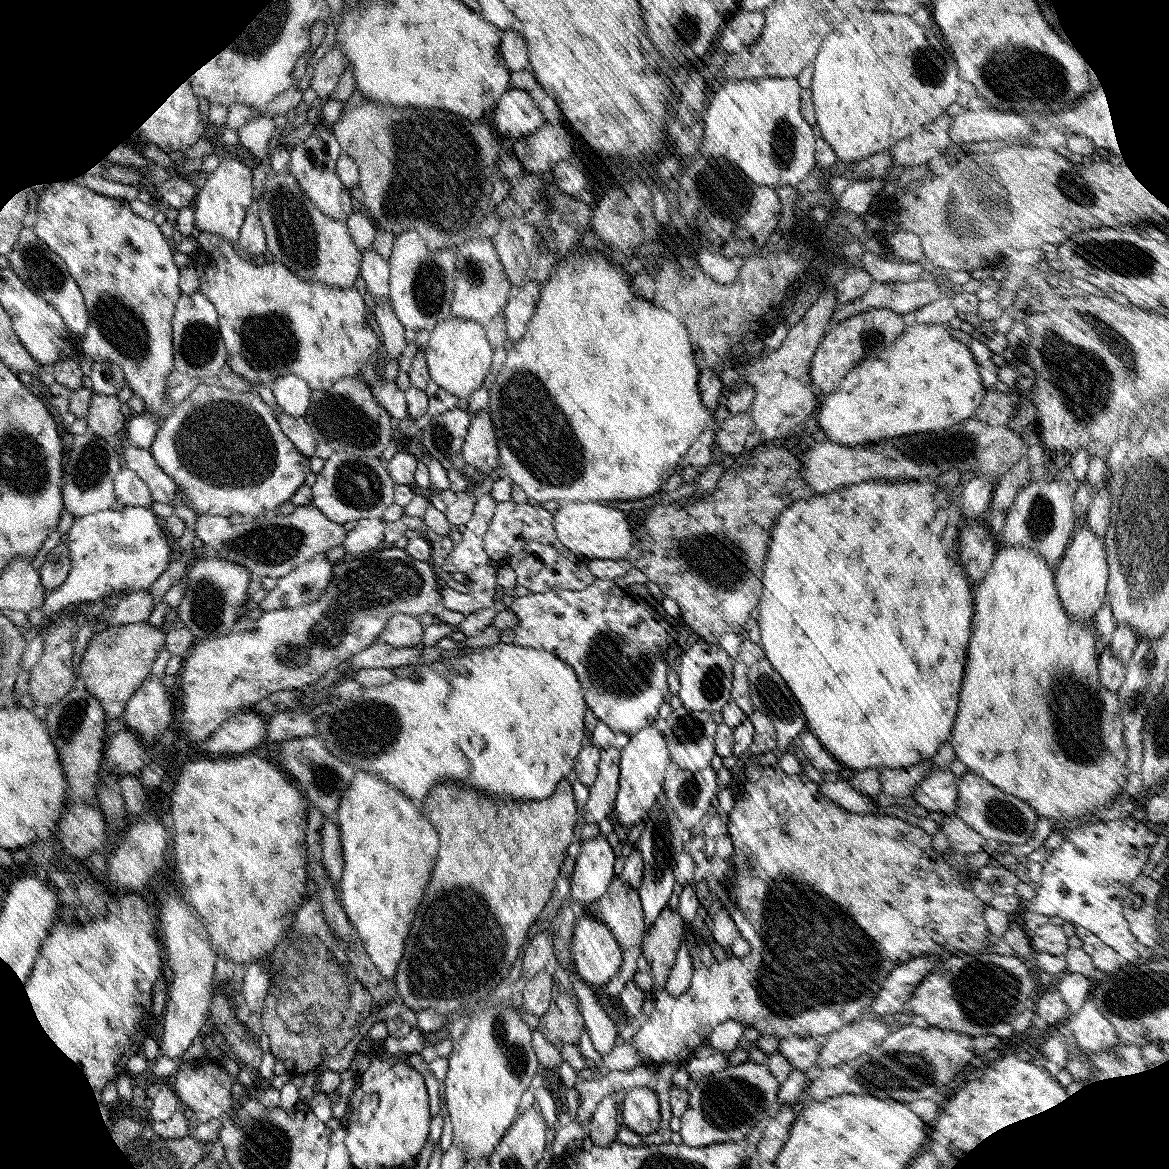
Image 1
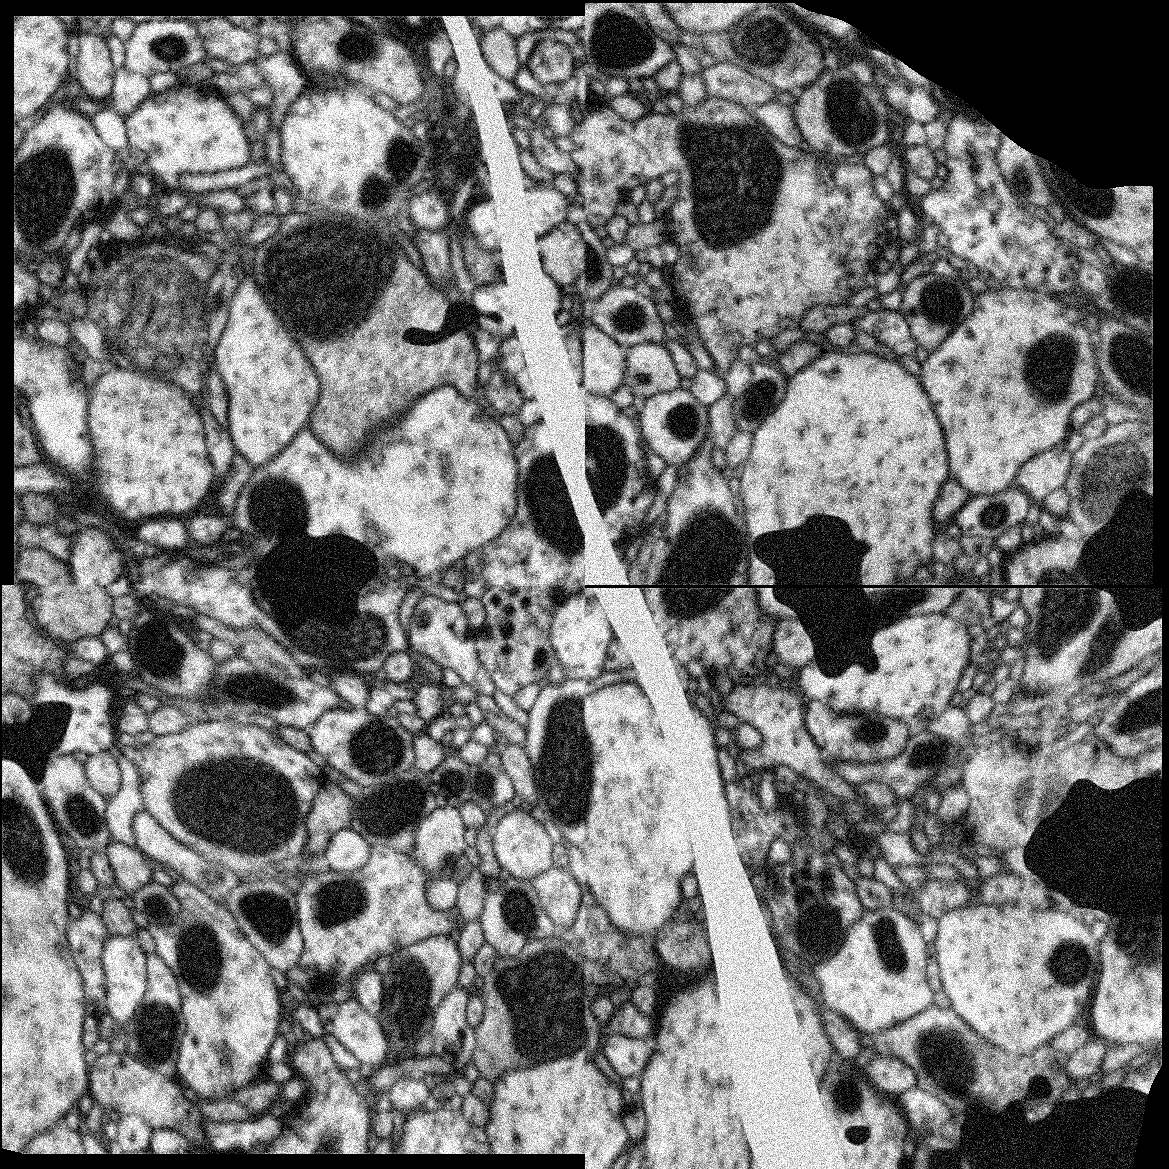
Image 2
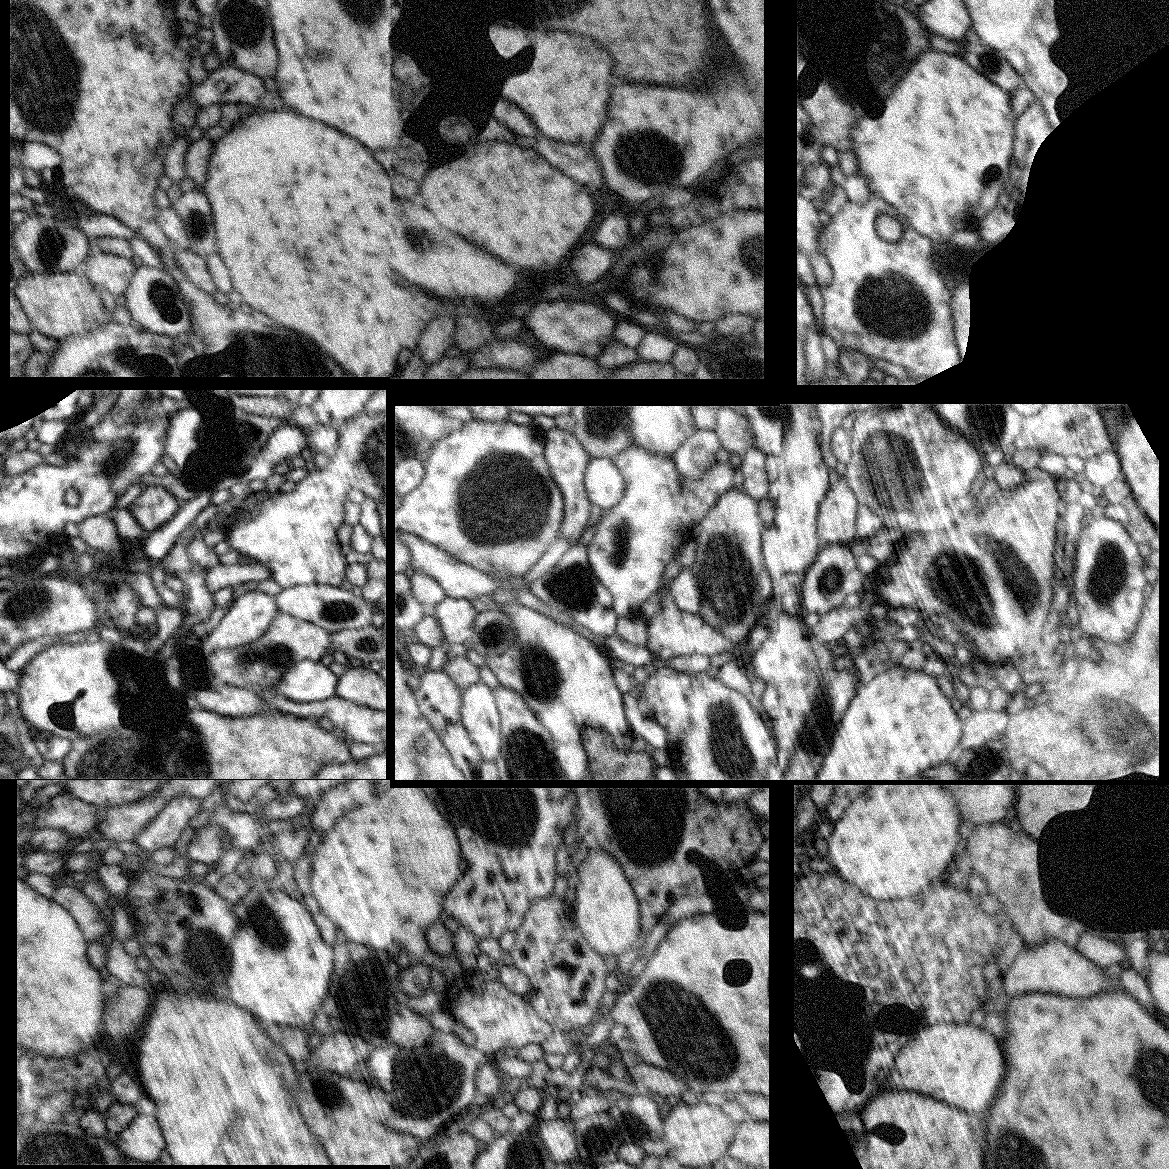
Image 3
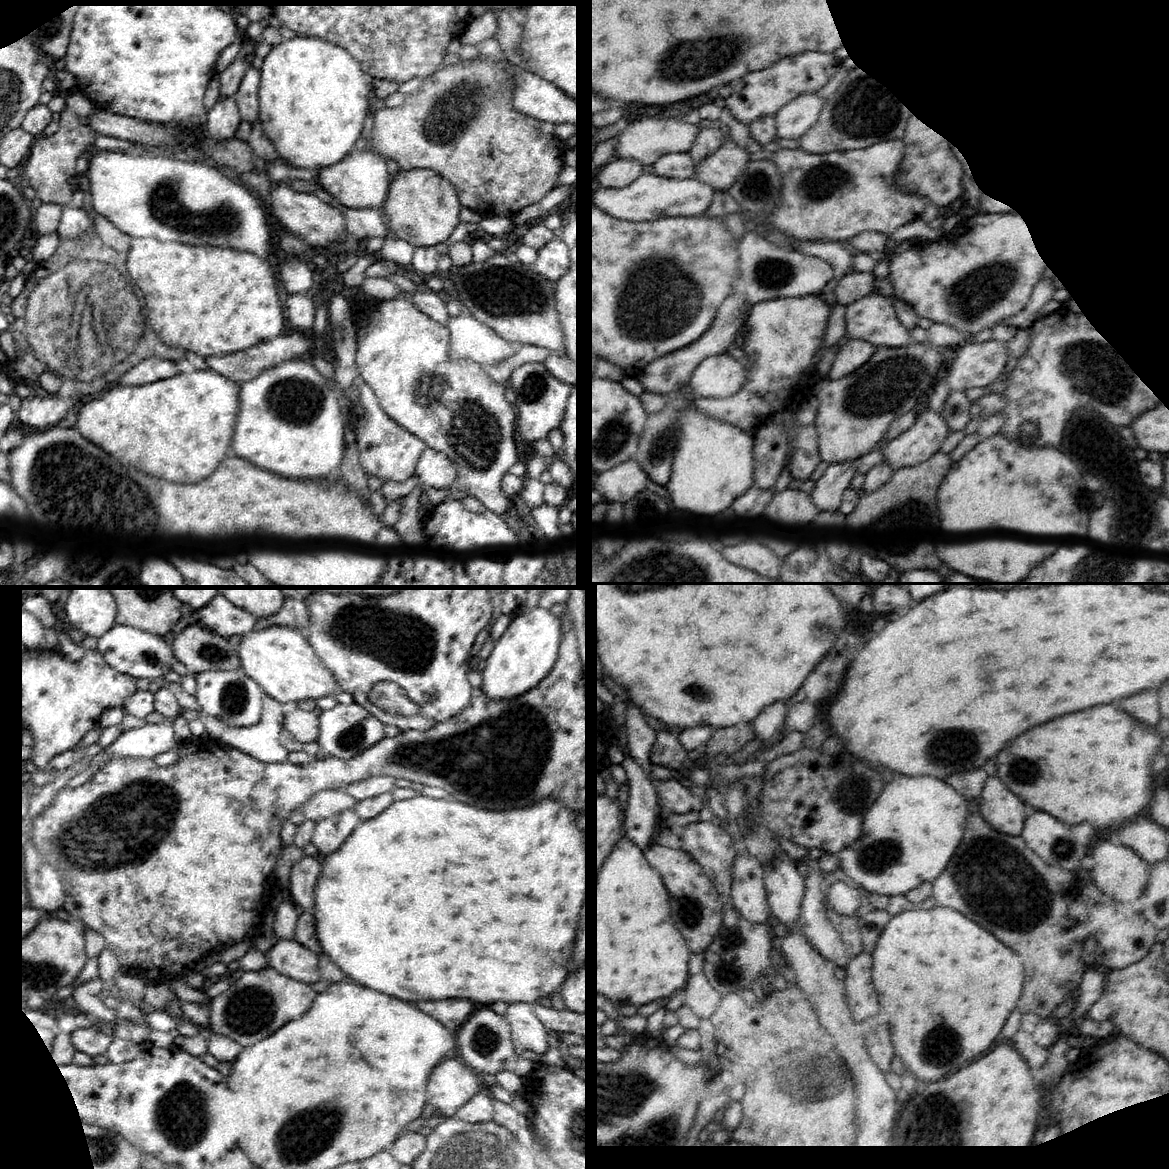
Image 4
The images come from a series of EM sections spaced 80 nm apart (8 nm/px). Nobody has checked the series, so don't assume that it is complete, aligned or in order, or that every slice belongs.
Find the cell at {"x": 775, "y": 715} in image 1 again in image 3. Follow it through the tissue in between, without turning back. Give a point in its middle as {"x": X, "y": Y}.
{"x": 196, "y": 210}

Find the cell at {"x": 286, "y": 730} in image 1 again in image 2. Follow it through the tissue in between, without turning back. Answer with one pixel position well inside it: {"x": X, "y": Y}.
{"x": 207, "y": 530}

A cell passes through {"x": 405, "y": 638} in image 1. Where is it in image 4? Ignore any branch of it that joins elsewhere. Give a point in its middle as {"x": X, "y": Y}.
{"x": 435, "y": 469}

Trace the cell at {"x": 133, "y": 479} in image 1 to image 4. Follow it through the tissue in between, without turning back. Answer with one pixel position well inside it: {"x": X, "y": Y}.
{"x": 621, "y": 174}

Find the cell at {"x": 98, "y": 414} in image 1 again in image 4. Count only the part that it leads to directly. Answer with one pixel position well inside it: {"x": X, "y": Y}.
{"x": 721, "y": 171}

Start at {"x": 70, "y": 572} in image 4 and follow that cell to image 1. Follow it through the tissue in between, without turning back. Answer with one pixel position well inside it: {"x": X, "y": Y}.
{"x": 623, "y": 909}

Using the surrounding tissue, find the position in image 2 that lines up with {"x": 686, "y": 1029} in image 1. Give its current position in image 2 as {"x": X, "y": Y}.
{"x": 592, "y": 123}

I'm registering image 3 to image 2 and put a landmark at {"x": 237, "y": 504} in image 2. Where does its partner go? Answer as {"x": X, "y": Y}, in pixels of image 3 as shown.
{"x": 620, "y": 183}

